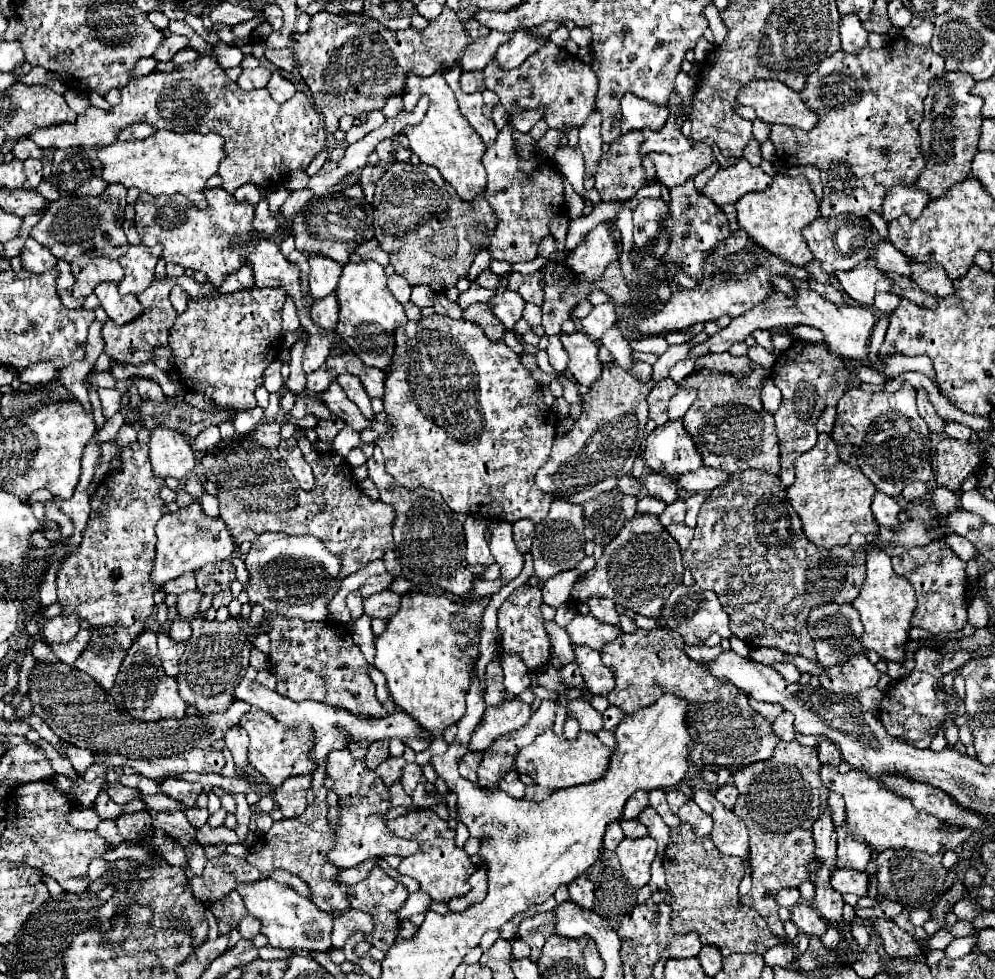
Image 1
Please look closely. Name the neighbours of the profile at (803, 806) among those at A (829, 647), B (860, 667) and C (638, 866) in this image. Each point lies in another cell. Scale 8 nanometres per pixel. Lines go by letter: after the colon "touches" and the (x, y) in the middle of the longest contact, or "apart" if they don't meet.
A: apart
B: apart
C: apart

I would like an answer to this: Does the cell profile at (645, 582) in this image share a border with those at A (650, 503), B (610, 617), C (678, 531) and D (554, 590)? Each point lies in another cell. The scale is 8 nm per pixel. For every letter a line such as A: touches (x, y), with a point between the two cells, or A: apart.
A: touches (648, 513)
B: touches (603, 597)
C: touches (674, 539)
D: touches (572, 586)

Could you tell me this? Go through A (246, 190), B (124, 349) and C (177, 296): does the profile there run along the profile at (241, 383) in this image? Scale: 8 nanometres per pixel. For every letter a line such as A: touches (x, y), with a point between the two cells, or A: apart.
A: apart
B: touches (221, 294)
C: touches (186, 307)

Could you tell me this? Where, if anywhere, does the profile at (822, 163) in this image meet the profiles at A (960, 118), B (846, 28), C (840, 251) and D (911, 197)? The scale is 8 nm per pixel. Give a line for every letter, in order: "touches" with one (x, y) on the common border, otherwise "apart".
A: touches (918, 128)
B: touches (853, 53)
C: touches (842, 213)
D: touches (888, 192)

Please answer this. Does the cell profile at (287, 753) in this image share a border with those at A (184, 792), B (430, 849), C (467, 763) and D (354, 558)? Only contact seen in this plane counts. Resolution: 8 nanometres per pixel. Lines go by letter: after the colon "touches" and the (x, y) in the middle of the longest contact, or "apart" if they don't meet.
A: apart
B: apart
C: apart
D: apart

